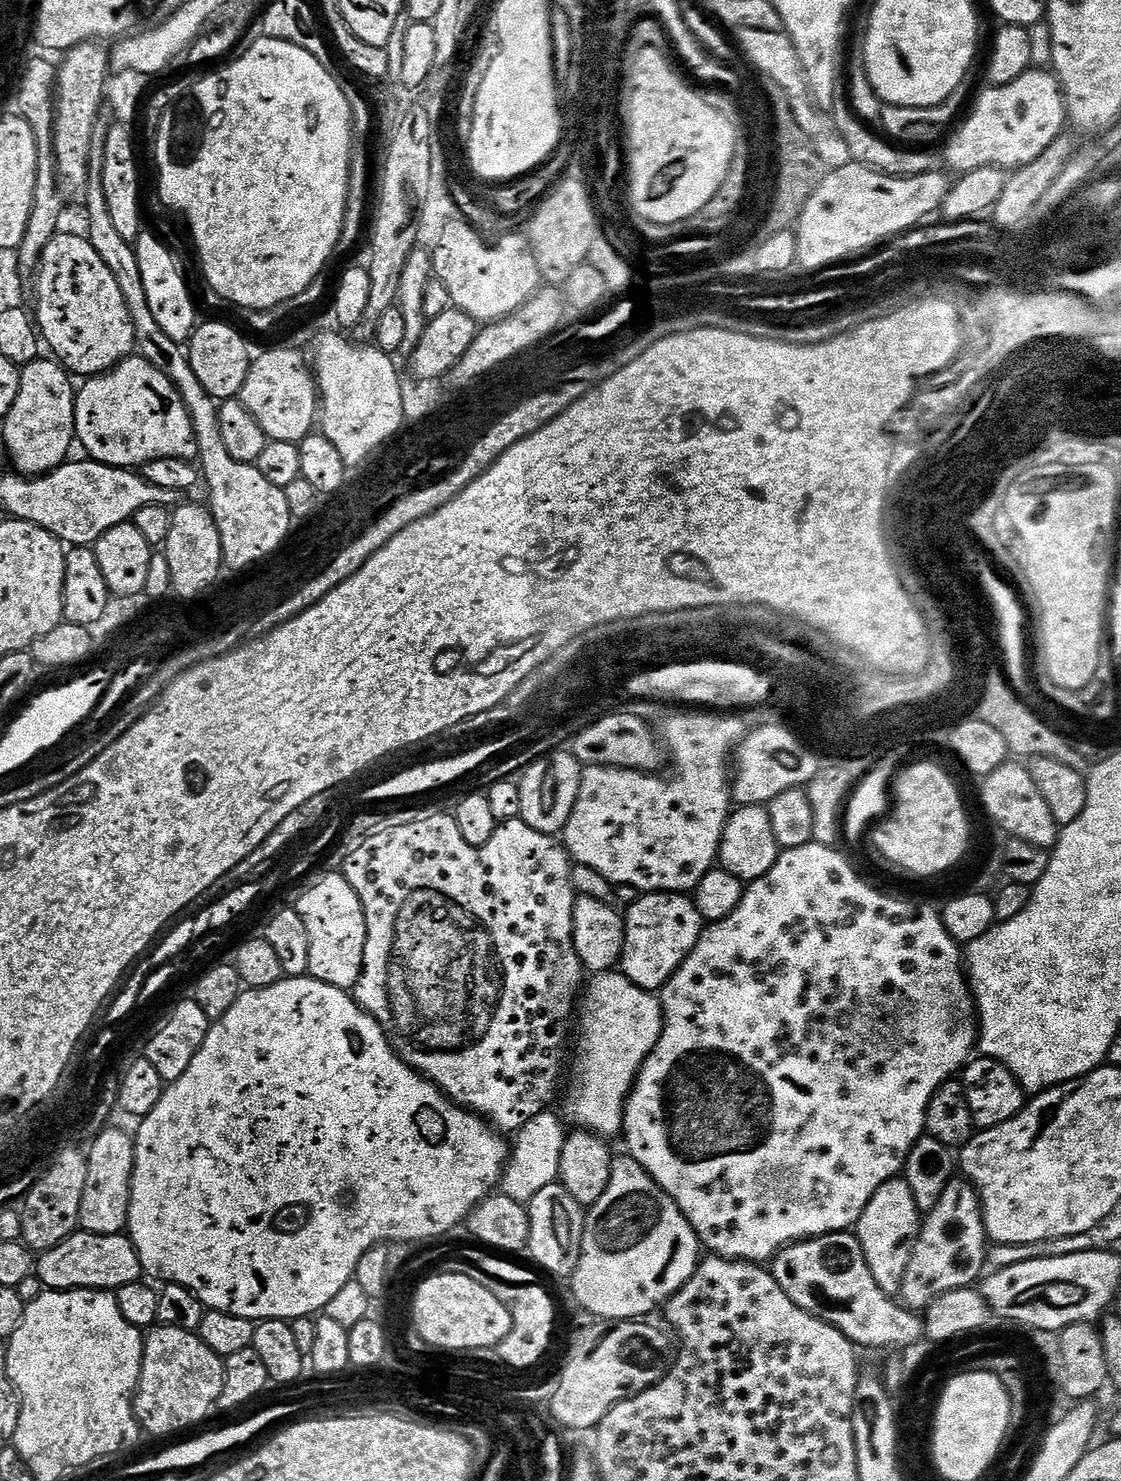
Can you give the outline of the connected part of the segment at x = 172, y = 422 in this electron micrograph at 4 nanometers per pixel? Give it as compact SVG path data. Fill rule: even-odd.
M133 354L127 356L124 361L116 367L111 368L109 372L103 373L98 376L89 376L83 381L84 385L79 385L76 394L76 440L85 448L87 455L98 461L100 464L114 464L117 466L143 466L148 464L151 460L157 460L163 456L169 456L170 458L179 458L179 460L191 461L193 459L192 455L197 455L198 452L198 432L196 432L192 427L194 427L194 421L192 419L191 412L188 411L187 406L184 404L184 399L180 396L179 390L174 386L174 382L170 382L170 378L161 368L156 368L144 359L143 356L139 354Z

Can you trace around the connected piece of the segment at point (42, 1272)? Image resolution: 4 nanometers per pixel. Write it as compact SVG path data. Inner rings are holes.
M78 1230L66 1242L39 1253L34 1276L45 1289L69 1292L75 1288L115 1290L130 1286L141 1279L142 1269L136 1248L127 1235L103 1236Z

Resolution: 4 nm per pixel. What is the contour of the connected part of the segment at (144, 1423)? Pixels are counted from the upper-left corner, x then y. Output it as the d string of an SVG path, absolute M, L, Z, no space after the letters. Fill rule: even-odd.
M156 1326L144 1337L144 1357L140 1371L140 1387L134 1401L136 1422L152 1436L176 1436L195 1424L200 1424L217 1411L224 1385L224 1360L195 1332Z

